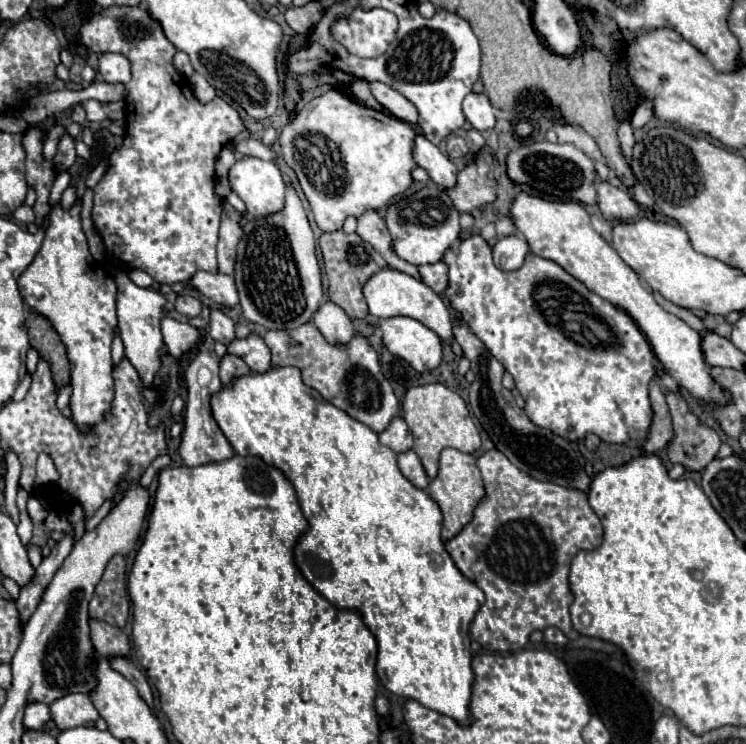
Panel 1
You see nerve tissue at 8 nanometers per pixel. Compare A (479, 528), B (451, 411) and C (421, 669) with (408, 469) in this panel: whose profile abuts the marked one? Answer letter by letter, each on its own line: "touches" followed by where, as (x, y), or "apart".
A: apart
B: touches (421, 463)
C: touches (406, 477)

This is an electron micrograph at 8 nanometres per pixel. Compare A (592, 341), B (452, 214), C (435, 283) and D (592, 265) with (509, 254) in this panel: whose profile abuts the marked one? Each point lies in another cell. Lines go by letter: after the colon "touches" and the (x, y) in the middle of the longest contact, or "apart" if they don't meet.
A: touches (504, 269)
B: apart
C: apart
D: touches (525, 239)

